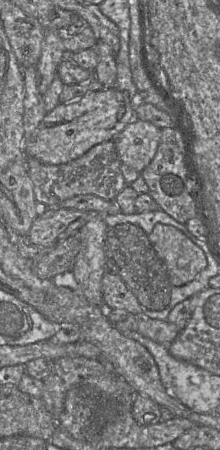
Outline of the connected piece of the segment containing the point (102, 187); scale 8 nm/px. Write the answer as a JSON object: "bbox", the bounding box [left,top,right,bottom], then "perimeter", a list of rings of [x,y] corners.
{"bbox":[27,140,127,208],"perimeter":[[[110,140],[93,146],[83,156],[67,164],[47,165],[27,157],[35,199],[40,207],[46,208],[59,208],[66,199],[87,194],[113,201],[127,185],[120,170],[121,163],[115,143]]]}

